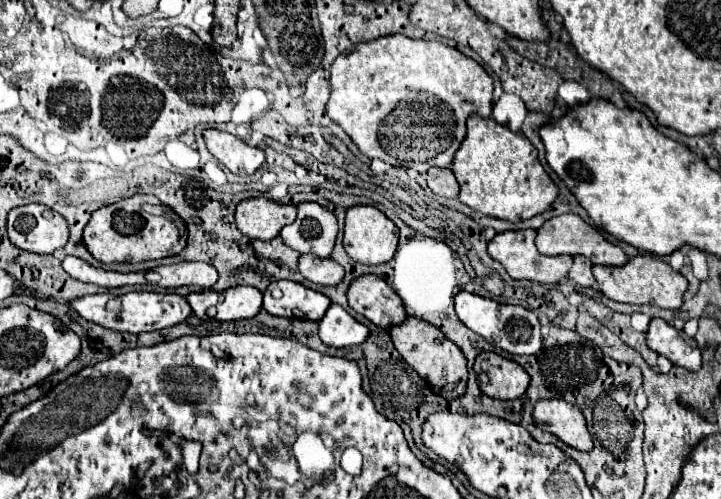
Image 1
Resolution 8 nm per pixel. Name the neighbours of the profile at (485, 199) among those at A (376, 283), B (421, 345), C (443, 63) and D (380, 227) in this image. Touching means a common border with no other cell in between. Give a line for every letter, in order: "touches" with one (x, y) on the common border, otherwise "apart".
A: apart
B: apart
C: touches (465, 133)
D: apart

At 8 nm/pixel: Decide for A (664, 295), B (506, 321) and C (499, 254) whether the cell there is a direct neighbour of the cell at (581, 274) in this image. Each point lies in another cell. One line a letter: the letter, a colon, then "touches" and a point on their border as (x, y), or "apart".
A: touches (593, 275)
B: apart
C: touches (570, 266)

